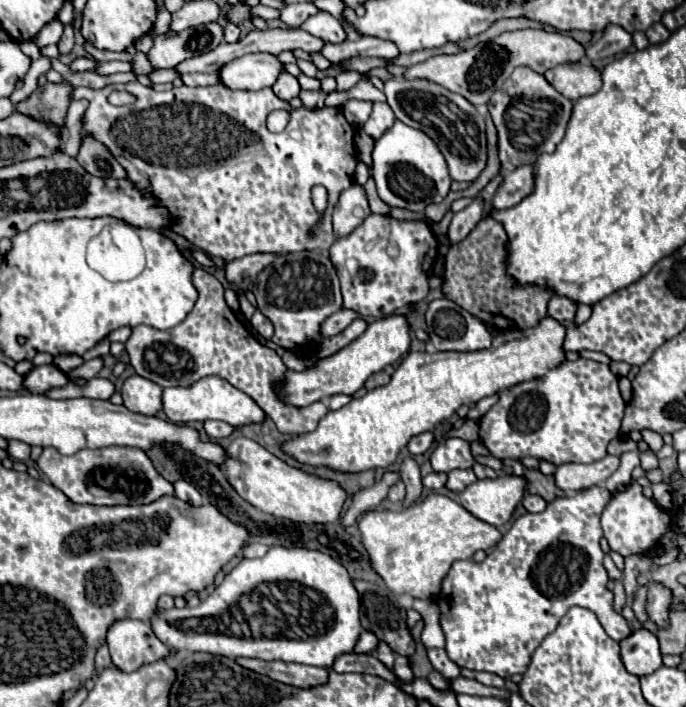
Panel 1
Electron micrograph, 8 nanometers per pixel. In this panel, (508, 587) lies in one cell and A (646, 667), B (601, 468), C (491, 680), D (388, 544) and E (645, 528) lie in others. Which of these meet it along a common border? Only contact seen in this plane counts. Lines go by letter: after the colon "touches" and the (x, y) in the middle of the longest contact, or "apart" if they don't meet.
A: touches (627, 635)
B: touches (585, 488)
C: touches (484, 670)
D: touches (447, 572)
E: touches (607, 504)

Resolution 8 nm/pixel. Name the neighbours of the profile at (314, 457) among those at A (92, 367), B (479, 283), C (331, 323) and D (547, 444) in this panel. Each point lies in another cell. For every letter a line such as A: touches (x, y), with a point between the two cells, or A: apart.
A: apart
B: touches (525, 328)
C: apart
D: touches (532, 378)

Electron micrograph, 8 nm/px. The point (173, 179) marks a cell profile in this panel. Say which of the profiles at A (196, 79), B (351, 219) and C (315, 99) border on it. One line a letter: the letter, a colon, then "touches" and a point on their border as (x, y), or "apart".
A: touches (201, 86)
B: touches (333, 209)
C: touches (313, 108)

